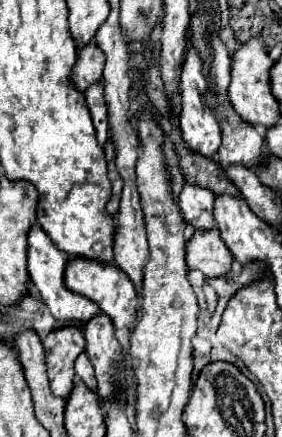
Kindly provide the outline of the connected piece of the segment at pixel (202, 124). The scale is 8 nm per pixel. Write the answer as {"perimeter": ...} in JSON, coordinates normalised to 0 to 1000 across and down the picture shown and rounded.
{"perimeter":[[[695,114],[667,119],[645,178],[638,178],[638,220],[645,220],[645,256],[638,256],[638,297],[660,334],[674,343],[695,343],[702,352],[723,352],[730,362],[752,362],[766,343],[780,339],[780,288],[752,256],[738,252],[738,238],[723,229],[723,206],[730,206],[730,183],[716,174],[716,137],[695,124]]]}

